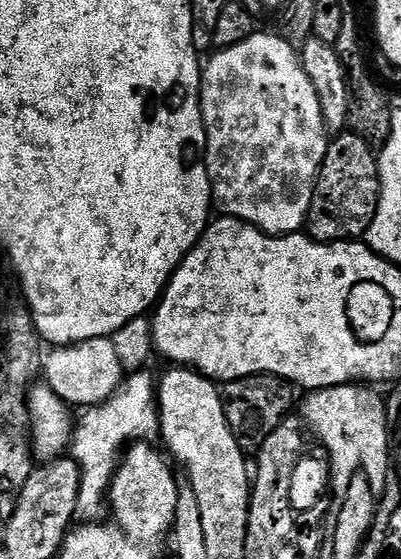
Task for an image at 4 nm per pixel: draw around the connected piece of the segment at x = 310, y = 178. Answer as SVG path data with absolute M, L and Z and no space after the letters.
M260 30L256 35L246 38L246 42L238 42L238 46L213 51L208 58L208 64L206 60L200 74L200 109L204 115L204 145L202 148L204 157L202 157L202 163L208 169L215 203L219 207L221 204L227 215L235 216L237 220L244 220L247 224L253 224L254 227L267 232L269 236L291 236L299 233L308 223L310 202L316 189L320 167L328 153L330 133L328 127L324 125L322 106L318 100L318 94L314 90L314 82L310 82L304 65L300 63L297 49L293 48L291 44L287 44L279 34L272 33L271 36L270 33Z

